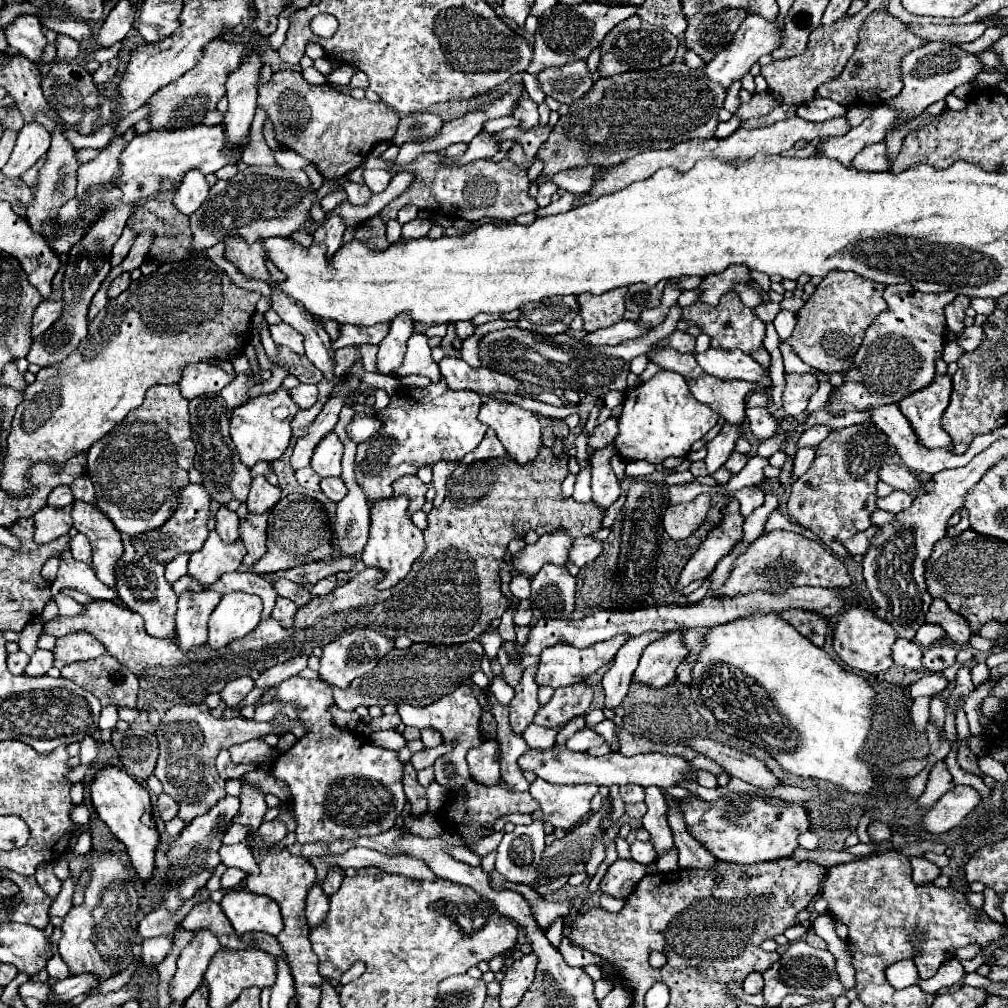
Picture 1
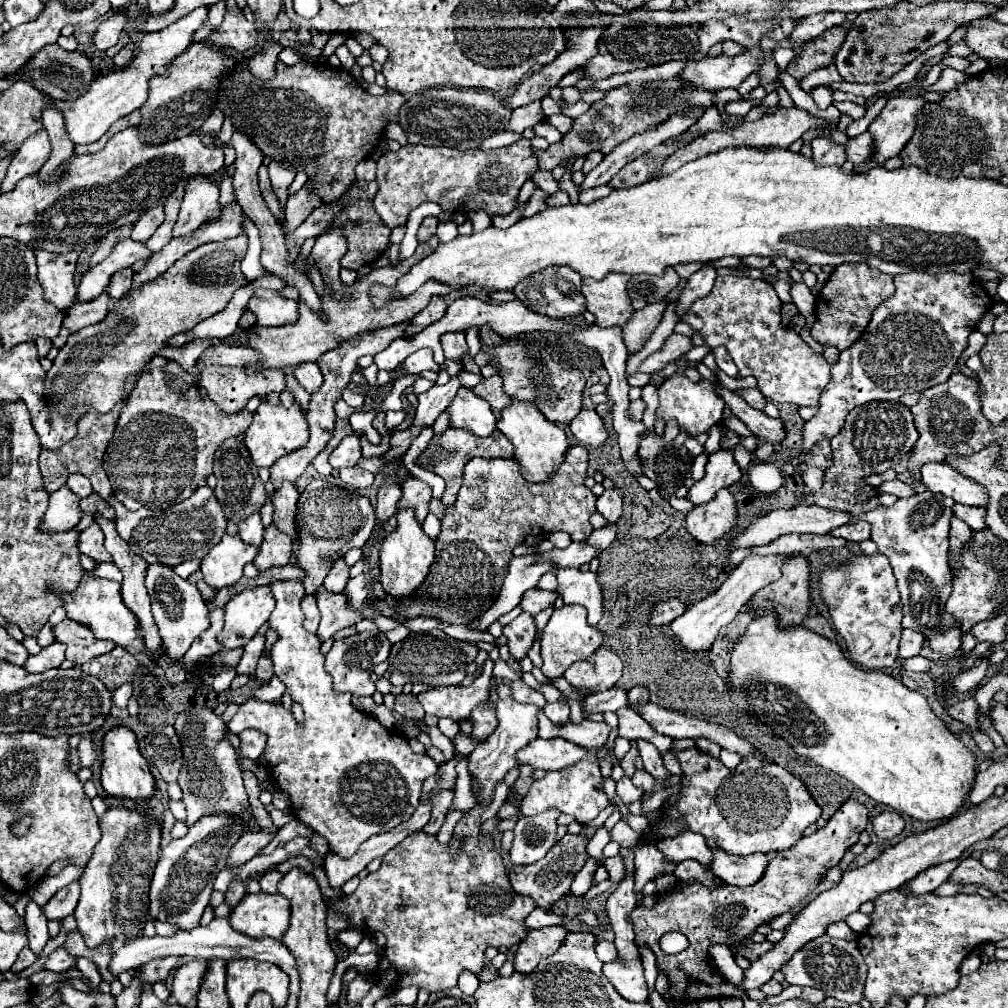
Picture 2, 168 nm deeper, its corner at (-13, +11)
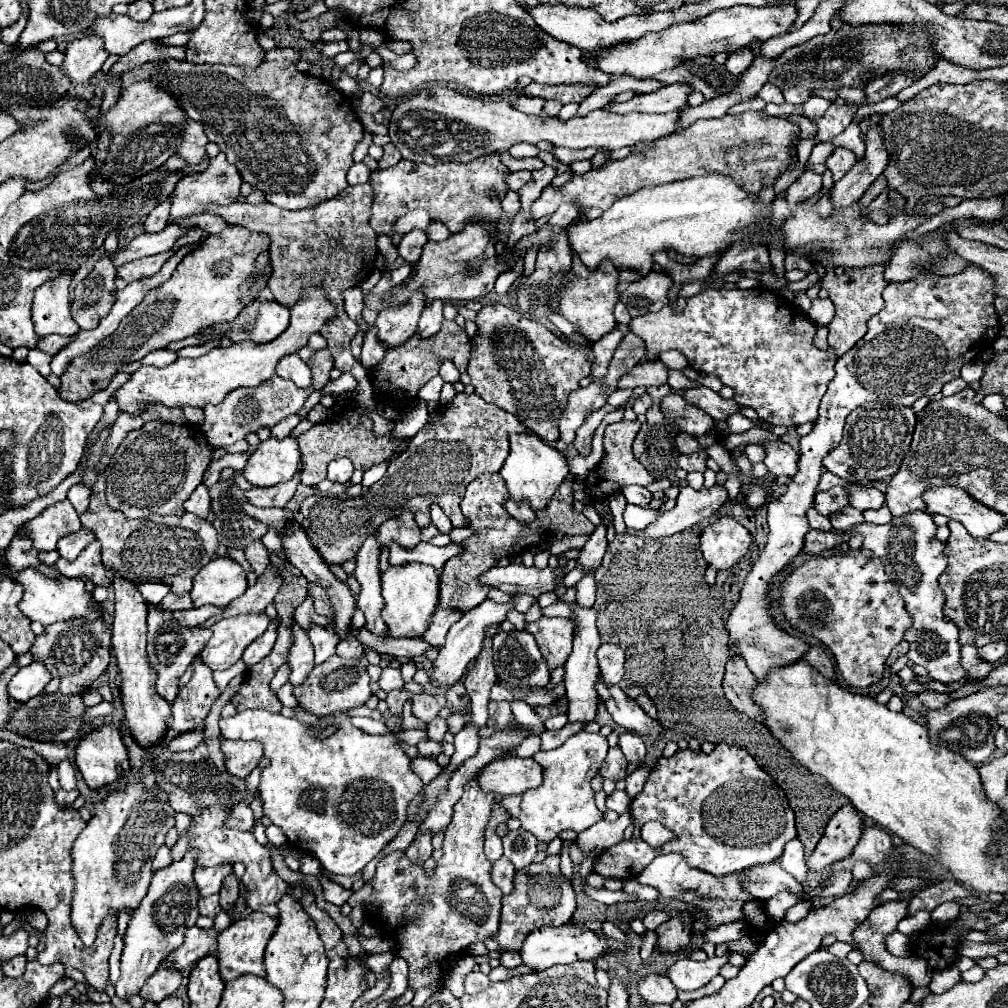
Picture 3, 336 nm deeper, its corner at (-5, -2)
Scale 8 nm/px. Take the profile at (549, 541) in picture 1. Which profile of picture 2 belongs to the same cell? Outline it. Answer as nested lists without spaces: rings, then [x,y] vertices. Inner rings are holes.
[[[526,555],[526,557],[512,557],[508,561],[508,575],[504,579],[504,585],[500,589],[500,595],[492,603],[488,611],[472,619],[466,627],[470,631],[488,631],[492,623],[498,621],[498,617],[510,613],[522,599],[522,595],[538,585],[538,579],[552,571],[552,567],[544,567],[544,563],[536,563],[536,555]]]

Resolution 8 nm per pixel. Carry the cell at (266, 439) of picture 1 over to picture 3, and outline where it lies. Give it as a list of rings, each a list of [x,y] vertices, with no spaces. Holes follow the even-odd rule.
[[[286,436],[282,440],[278,438],[268,438],[264,442],[258,444],[258,448],[250,454],[248,464],[244,468],[244,478],[252,484],[252,486],[274,486],[278,482],[286,482],[294,476],[294,472],[300,466],[300,450],[298,450],[298,442],[294,436]]]

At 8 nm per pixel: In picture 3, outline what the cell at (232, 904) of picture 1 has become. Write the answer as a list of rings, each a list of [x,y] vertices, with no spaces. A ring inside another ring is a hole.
[[[252,912],[246,918],[240,918],[232,922],[226,930],[218,934],[218,962],[220,962],[220,976],[224,982],[236,980],[242,974],[254,974],[254,976],[266,976],[264,972],[264,948],[274,934],[278,926],[278,920],[264,914],[264,912]]]

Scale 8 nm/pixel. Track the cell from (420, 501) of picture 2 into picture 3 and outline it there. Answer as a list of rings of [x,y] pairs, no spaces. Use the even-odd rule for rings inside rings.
[[[404,510],[400,516],[386,520],[378,528],[380,546],[386,546],[390,540],[396,540],[404,548],[414,548],[420,544],[420,526],[416,524],[412,512]]]

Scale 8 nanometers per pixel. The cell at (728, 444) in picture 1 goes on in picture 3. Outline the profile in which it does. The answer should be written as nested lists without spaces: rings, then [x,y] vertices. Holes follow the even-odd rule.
[[[714,484],[712,488],[702,488],[702,490],[692,490],[692,488],[686,486],[686,488],[682,488],[682,492],[678,494],[676,506],[674,506],[670,512],[660,514],[660,518],[658,518],[654,524],[650,524],[646,530],[640,530],[640,532],[628,530],[628,532],[632,532],[632,534],[642,534],[642,536],[648,536],[648,538],[672,536],[672,534],[676,534],[676,532],[682,532],[682,530],[686,530],[686,528],[690,528],[690,526],[694,526],[694,524],[698,524],[698,522],[702,522],[702,520],[714,516],[714,514],[718,512],[718,508],[720,508],[722,504],[726,504],[726,500],[728,500],[728,492],[726,492],[726,488],[724,488],[722,484]]]

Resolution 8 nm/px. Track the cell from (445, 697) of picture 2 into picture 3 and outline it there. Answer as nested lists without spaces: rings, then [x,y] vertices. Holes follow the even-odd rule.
[[[460,710],[450,712],[450,716],[446,718],[446,722],[448,722],[448,732],[456,734],[456,732],[462,730],[464,724],[466,724],[466,712],[460,712]]]

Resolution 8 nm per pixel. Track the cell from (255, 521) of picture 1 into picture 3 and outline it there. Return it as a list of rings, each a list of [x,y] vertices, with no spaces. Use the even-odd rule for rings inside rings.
[[[268,568],[268,572],[264,572],[264,576],[258,576],[256,584],[248,586],[244,596],[240,596],[240,600],[234,600],[222,616],[214,616],[208,622],[204,622],[204,628],[210,628],[220,618],[230,618],[230,616],[248,614],[248,612],[262,612],[274,600],[280,584],[282,584],[282,578],[276,576],[272,568]]]

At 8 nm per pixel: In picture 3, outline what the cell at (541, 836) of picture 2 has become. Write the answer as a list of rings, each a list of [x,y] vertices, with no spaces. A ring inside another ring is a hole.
[[[522,828],[510,830],[502,838],[502,842],[504,842],[504,856],[516,866],[516,870],[522,870],[522,868],[530,866],[536,852],[538,852],[536,836],[532,836],[530,832],[526,832]]]

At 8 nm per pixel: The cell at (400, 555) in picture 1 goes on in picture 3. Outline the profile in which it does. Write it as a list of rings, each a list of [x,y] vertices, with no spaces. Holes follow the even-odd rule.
[[[404,564],[404,566],[388,566],[382,574],[382,618],[390,628],[394,638],[414,638],[422,636],[428,628],[428,620],[436,610],[438,602],[438,572],[432,566],[424,564]]]

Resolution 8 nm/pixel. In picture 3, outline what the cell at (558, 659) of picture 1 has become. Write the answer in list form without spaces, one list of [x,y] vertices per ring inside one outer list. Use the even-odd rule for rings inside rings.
[[[542,616],[536,622],[526,624],[526,630],[534,634],[538,648],[548,662],[548,670],[552,672],[558,666],[564,666],[572,652],[572,634],[574,622],[570,618],[548,618]]]

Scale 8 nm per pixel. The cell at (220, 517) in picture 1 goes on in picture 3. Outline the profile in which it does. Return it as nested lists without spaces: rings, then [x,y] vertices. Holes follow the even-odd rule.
[[[252,540],[252,544],[248,544],[248,548],[244,548],[244,558],[250,562],[252,570],[260,576],[264,572],[264,568],[270,564],[268,560],[268,550],[260,540]]]

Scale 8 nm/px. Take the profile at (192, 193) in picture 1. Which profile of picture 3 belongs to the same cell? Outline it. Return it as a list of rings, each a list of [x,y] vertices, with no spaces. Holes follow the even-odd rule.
[[[166,226],[158,234],[140,234],[120,254],[116,254],[112,258],[112,262],[114,262],[114,266],[120,266],[120,264],[124,264],[128,260],[136,260],[136,258],[166,252],[168,248],[172,248],[172,244],[180,236],[184,236],[184,232],[188,232],[192,228],[196,228],[196,226],[186,226],[186,228],[184,226]]]

